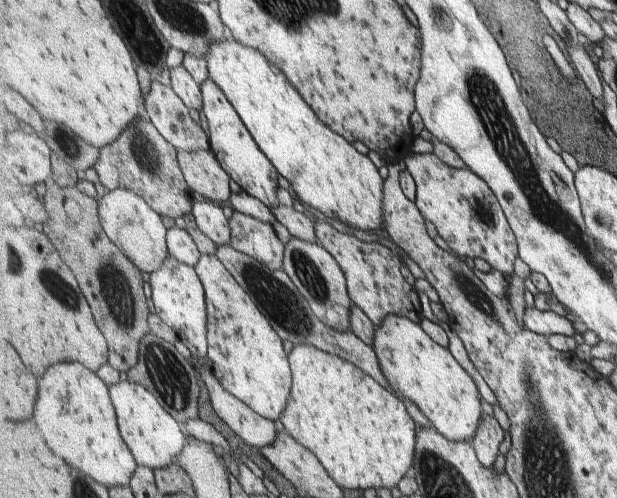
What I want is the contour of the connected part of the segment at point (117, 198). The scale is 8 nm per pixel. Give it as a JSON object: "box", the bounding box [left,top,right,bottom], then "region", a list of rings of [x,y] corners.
{"box":[99,189,170,275],"region":[[[130,189],[106,191],[99,200],[99,215],[106,234],[141,271],[151,275],[170,256],[167,243],[169,229],[164,226],[162,215],[134,191]]]}

